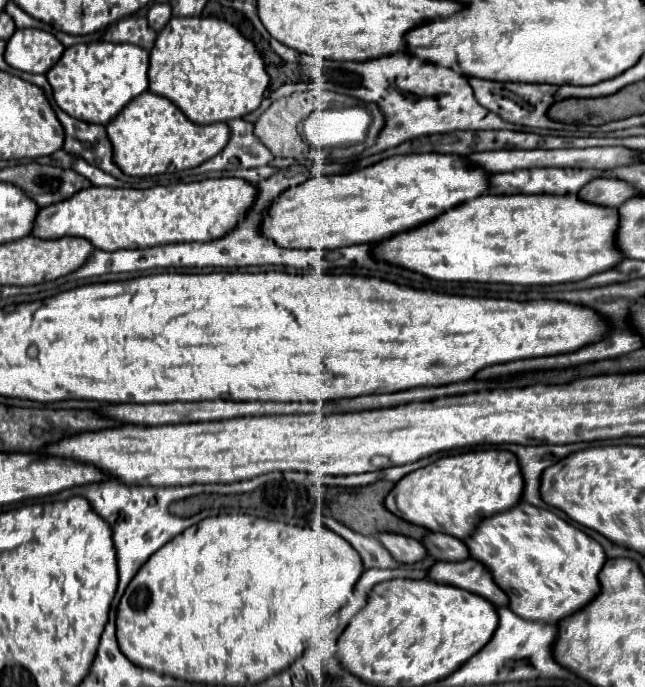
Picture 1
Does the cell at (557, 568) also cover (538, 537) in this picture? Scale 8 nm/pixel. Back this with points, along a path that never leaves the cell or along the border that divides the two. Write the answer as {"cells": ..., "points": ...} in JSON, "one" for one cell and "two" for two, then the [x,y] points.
{"cells":"one","points":[[546,552]]}

